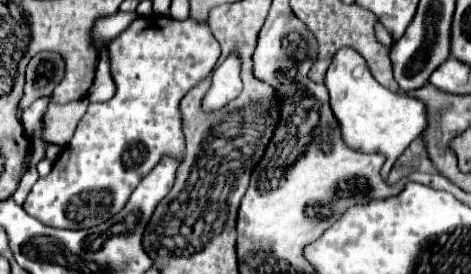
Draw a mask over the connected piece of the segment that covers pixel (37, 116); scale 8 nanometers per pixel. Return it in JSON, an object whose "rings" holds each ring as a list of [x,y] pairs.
{"rings":[[[45,96],[45,98],[35,100],[27,110],[23,110],[23,124],[27,135],[33,138],[42,138],[42,118],[49,104],[51,104],[51,96]]]}

